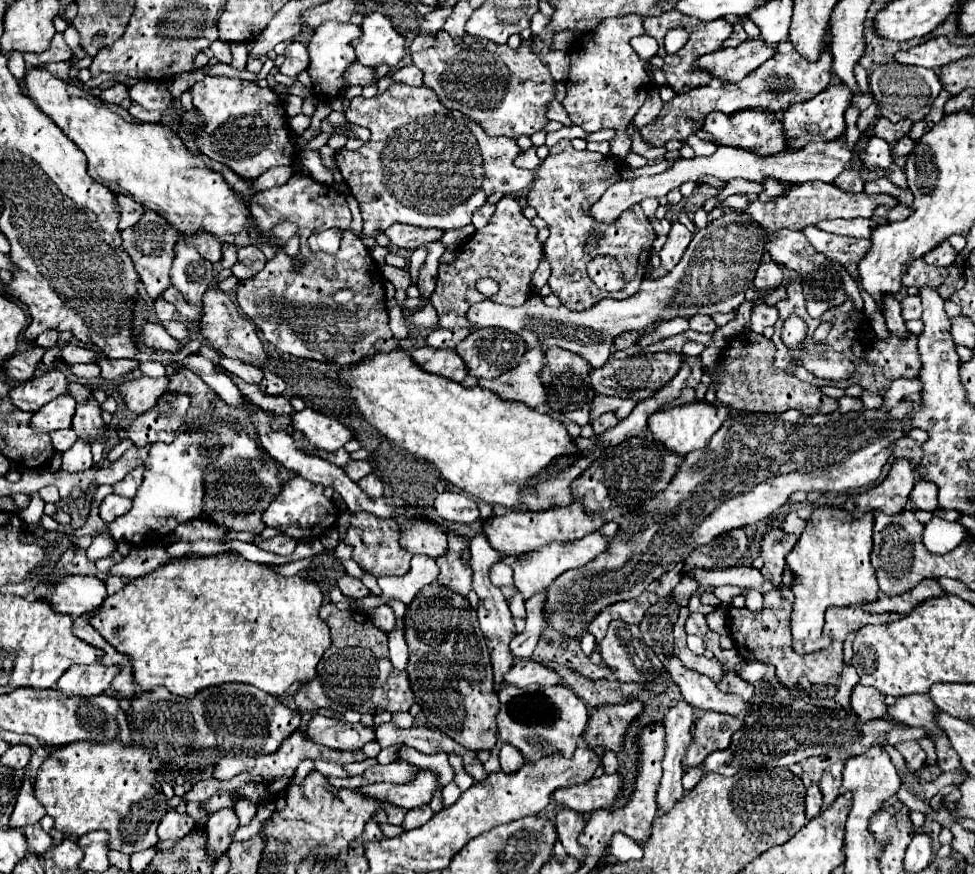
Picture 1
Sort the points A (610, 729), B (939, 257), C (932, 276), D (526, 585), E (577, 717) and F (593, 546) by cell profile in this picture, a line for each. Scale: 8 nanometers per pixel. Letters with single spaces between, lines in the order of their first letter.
A
B
C
D F
E

